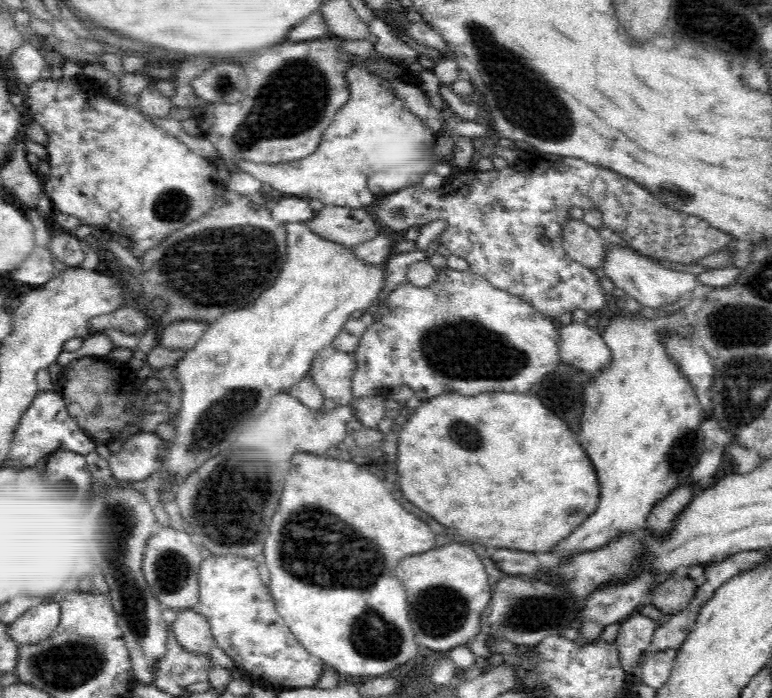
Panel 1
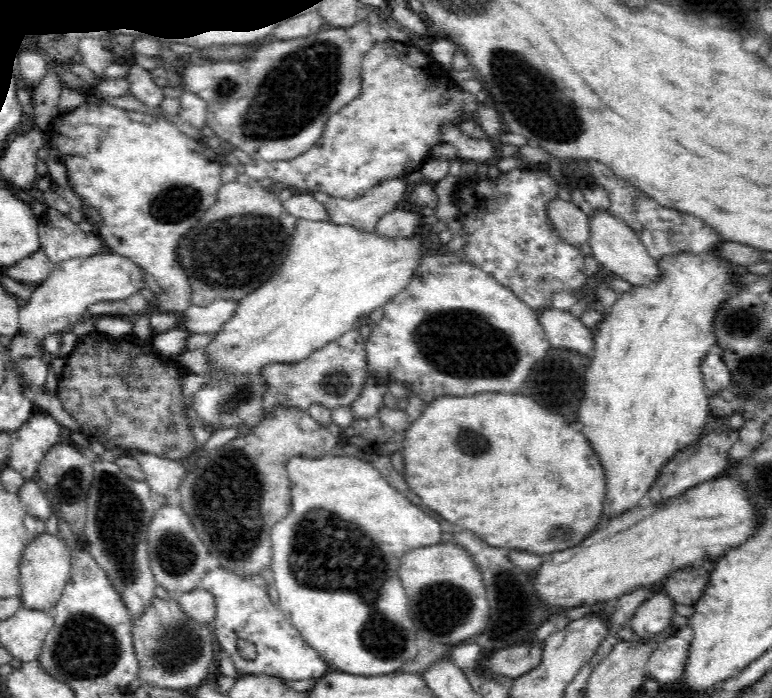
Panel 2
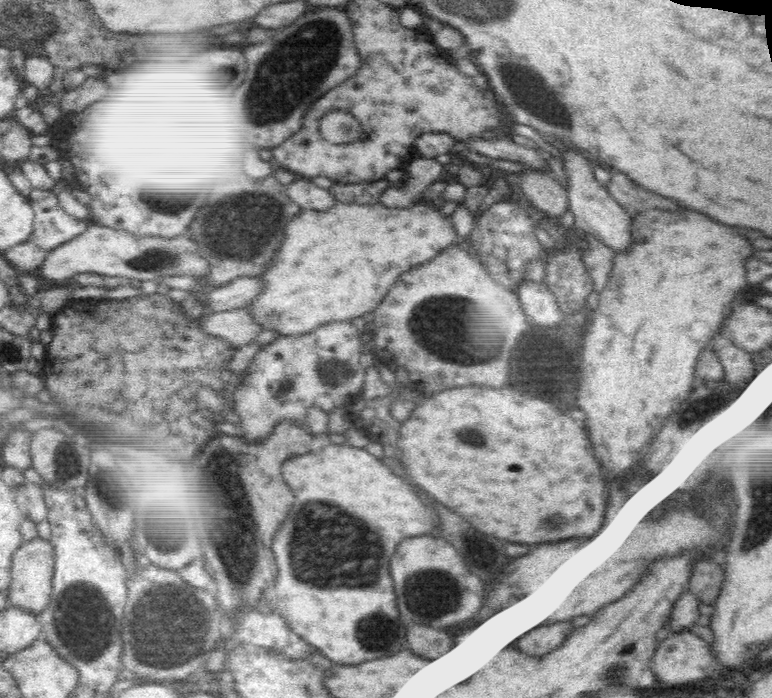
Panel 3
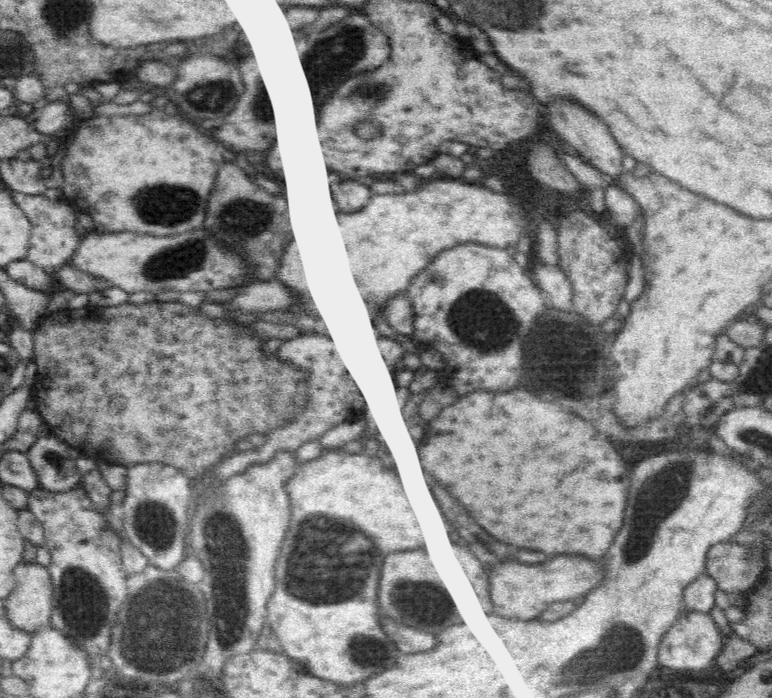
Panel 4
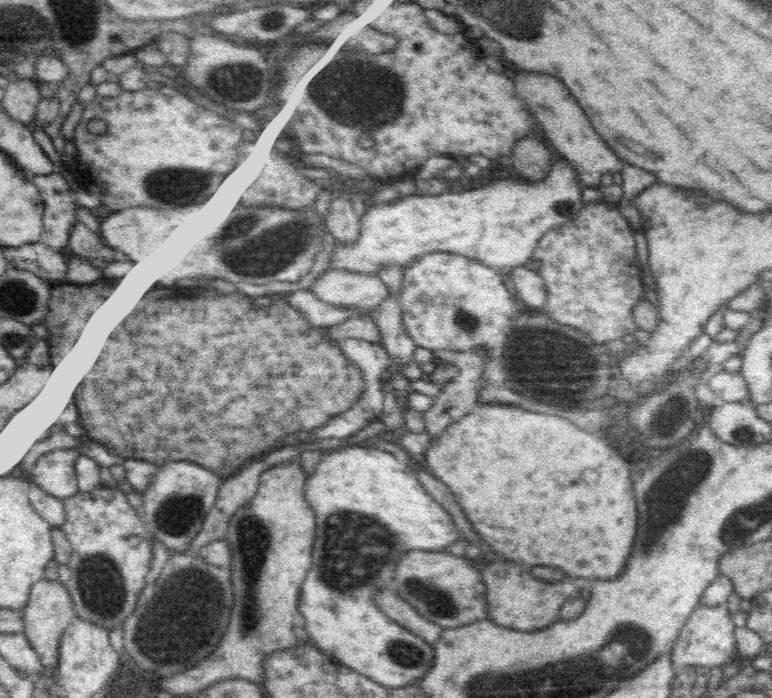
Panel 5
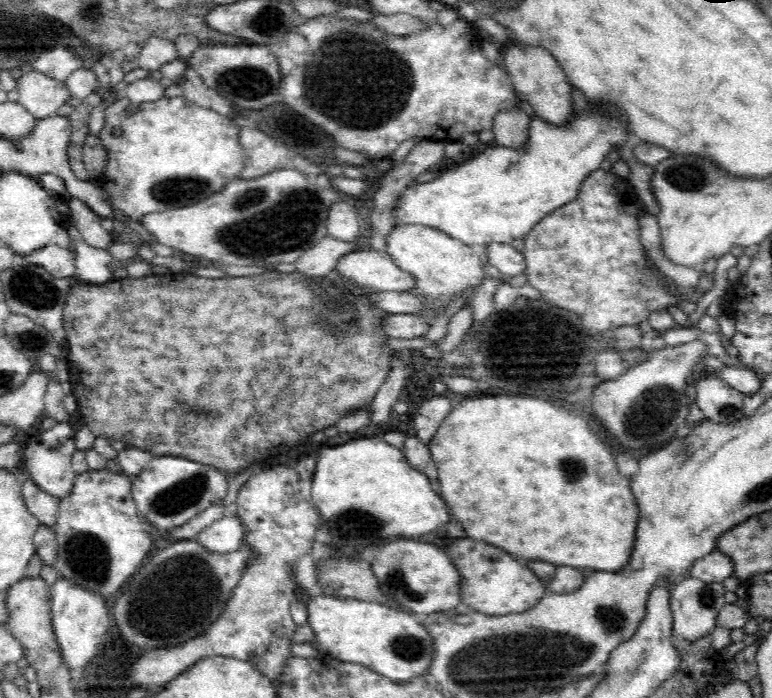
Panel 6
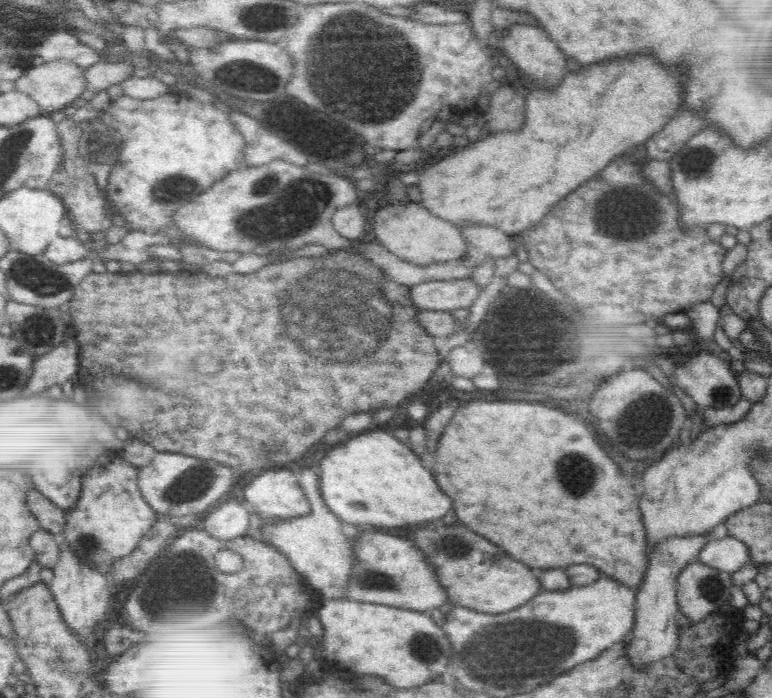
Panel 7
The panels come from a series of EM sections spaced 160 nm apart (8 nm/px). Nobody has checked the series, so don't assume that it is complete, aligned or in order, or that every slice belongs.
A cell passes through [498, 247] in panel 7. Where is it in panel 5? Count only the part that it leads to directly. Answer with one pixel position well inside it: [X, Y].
[531, 289]

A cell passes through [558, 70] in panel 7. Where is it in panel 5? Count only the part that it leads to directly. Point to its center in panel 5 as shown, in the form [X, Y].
[573, 136]

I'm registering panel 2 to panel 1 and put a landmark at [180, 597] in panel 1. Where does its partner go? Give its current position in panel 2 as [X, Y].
[180, 597]

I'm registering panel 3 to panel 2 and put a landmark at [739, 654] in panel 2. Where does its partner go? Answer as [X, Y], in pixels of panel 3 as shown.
[743, 658]

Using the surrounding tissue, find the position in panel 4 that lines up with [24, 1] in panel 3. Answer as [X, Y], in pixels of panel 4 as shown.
[5, 13]

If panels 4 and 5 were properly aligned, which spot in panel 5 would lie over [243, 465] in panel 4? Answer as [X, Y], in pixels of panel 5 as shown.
[262, 461]

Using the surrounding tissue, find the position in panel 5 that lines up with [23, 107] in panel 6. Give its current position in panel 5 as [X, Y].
[8, 95]

